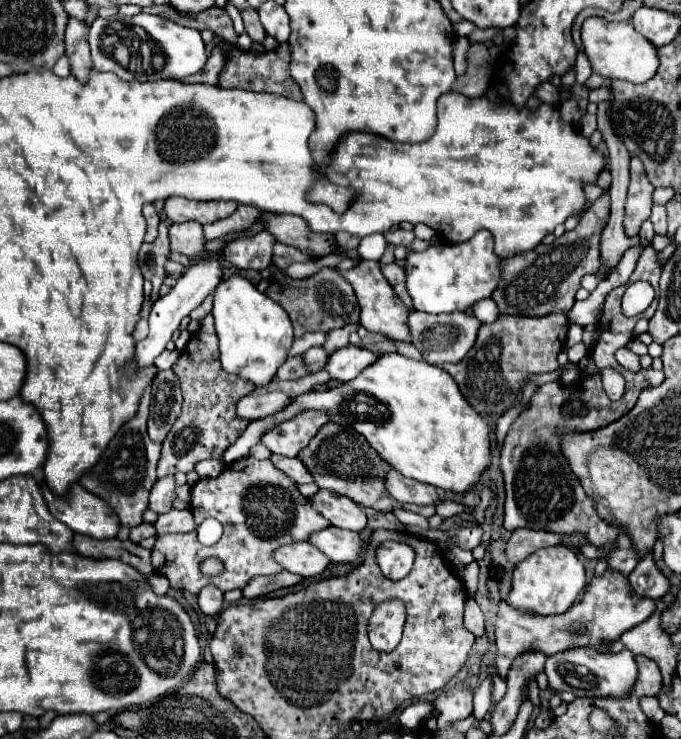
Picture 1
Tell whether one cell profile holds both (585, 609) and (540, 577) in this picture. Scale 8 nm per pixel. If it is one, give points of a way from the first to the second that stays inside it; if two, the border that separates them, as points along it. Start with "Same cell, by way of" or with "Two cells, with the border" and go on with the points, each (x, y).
Two cells, with the border (534, 615), (551, 616), (565, 614), (576, 602)

